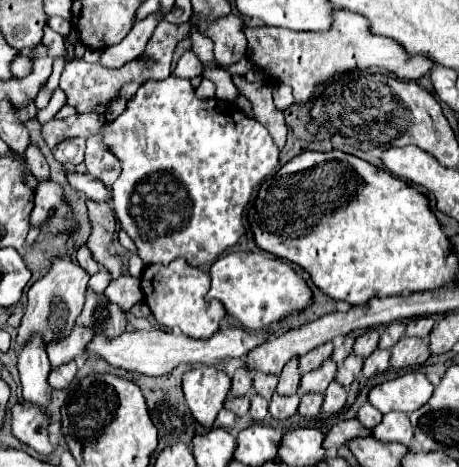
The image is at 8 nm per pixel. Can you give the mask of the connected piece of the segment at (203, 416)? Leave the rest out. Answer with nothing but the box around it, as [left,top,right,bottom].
[182,366,230,428]

